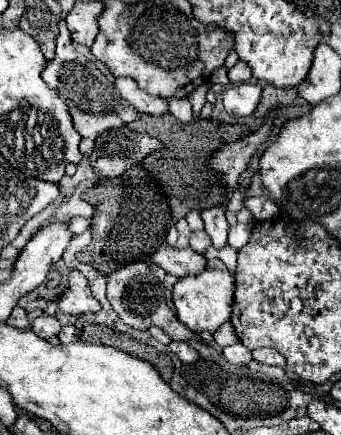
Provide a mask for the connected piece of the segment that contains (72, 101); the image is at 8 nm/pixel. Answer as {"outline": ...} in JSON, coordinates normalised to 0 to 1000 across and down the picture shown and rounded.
{"outline":[[[173,48],[167,131],[138,145],[138,154],[126,163],[126,186],[150,205],[167,205],[173,218],[191,223],[191,232],[202,241],[202,260],[208,260],[214,283],[220,283],[220,297],[243,315],[238,338],[232,338],[243,356],[261,356],[279,343],[279,320],[290,306],[367,292],[372,283],[390,283],[408,274],[408,255],[349,218],[349,209],[331,191],[331,177],[302,172],[273,140],[249,136],[238,122],[220,117],[191,48]]]}

